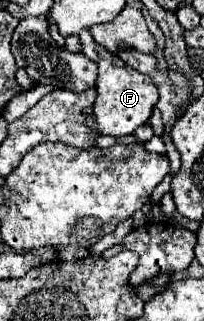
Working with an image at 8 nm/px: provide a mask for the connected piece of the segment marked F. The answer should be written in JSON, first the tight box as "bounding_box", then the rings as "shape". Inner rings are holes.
{"bounding_box":[79,30,159,138],"shape":[[[81,30],[79,38],[81,38],[83,54],[99,66],[99,76],[97,76],[97,86],[95,86],[97,98],[93,102],[91,112],[87,114],[87,126],[101,136],[123,138],[123,136],[133,134],[141,124],[149,120],[159,100],[155,82],[147,78],[145,74],[139,74],[135,68],[127,66],[125,62],[121,62],[119,58],[111,58],[111,54],[107,54],[107,50],[103,50],[103,46],[99,46],[91,38],[89,30]]]}

